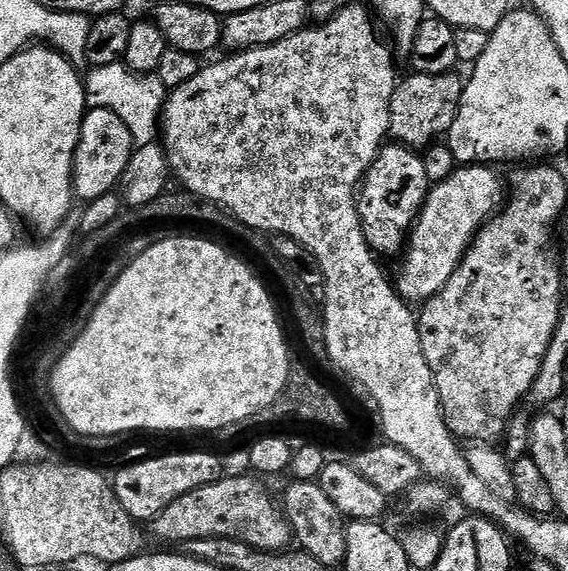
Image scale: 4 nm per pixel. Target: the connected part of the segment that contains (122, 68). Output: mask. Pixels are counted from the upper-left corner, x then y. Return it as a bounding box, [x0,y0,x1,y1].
[85,63,168,147]

